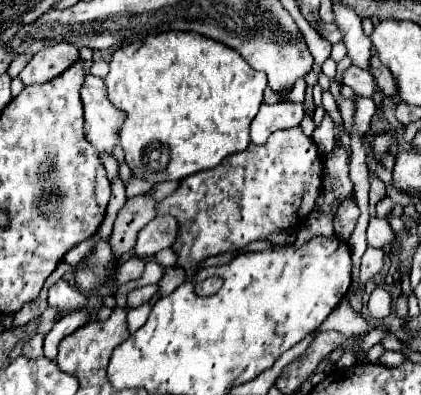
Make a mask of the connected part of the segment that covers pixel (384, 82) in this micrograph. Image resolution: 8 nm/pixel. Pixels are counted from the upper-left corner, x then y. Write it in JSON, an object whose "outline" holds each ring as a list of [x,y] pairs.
{"outline":[[[373,52],[373,58],[371,58],[371,68],[369,68],[369,72],[373,74],[379,90],[381,90],[385,96],[389,96],[389,98],[397,96],[397,86],[395,86],[395,82],[393,82],[393,76],[389,74],[389,68],[379,62],[379,58],[377,58],[375,52]]]}

